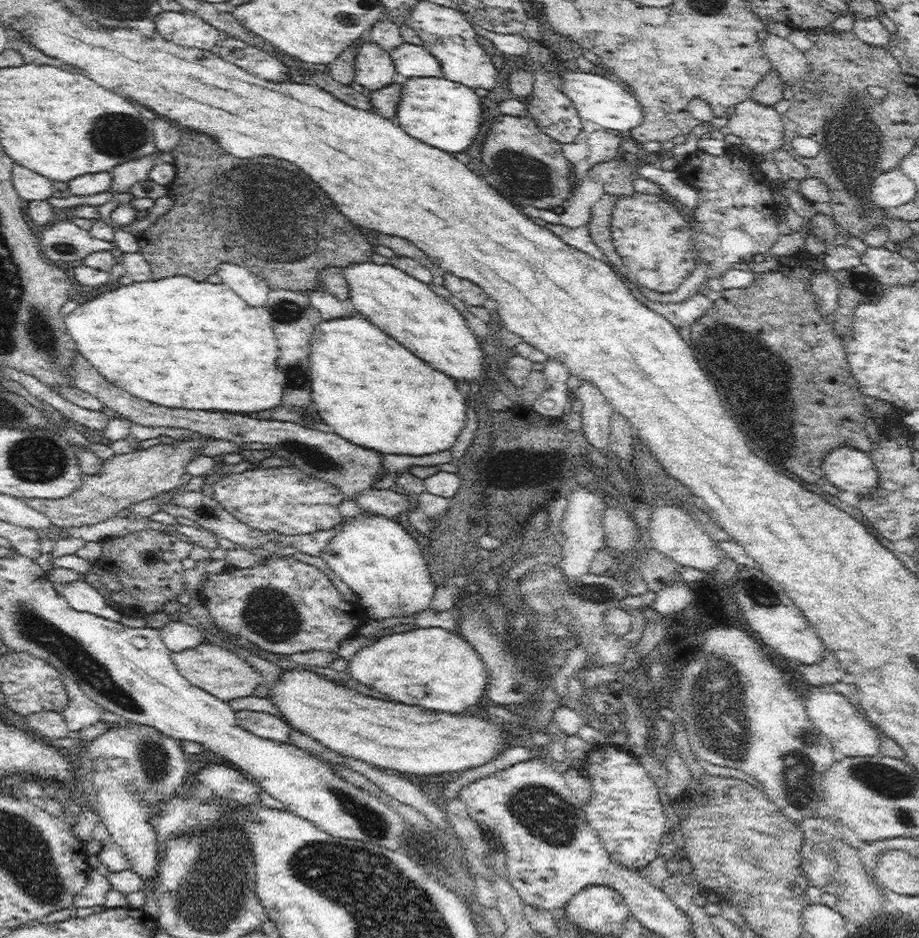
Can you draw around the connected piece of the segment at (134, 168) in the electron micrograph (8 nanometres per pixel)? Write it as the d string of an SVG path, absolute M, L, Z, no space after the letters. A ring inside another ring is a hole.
M156 153L147 154L141 159L128 160L111 168L112 186L110 190L116 193L129 192L136 182L142 182L149 178L151 168L157 164Z

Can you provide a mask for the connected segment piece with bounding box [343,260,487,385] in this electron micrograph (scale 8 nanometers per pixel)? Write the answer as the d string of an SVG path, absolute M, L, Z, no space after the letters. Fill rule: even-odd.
M352 263L343 268L350 289L350 298L357 313L378 326L387 336L412 351L432 369L469 385L484 380L486 355L474 332L466 326L466 318L438 296L429 284L402 272L390 263Z

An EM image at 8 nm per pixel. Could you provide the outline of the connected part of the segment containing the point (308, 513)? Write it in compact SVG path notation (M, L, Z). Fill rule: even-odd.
M290 465L267 469L258 467L234 475L222 472L221 477L212 485L214 499L252 529L276 530L287 535L310 534L334 528L344 520L337 506L347 499L345 494L331 482L312 478L299 468Z

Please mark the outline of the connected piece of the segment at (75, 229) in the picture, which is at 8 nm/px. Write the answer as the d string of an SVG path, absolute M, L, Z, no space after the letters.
M68 220L58 221L41 232L39 245L45 257L60 266L74 260L83 261L93 252L117 251L113 240L108 242L94 238L87 230Z

